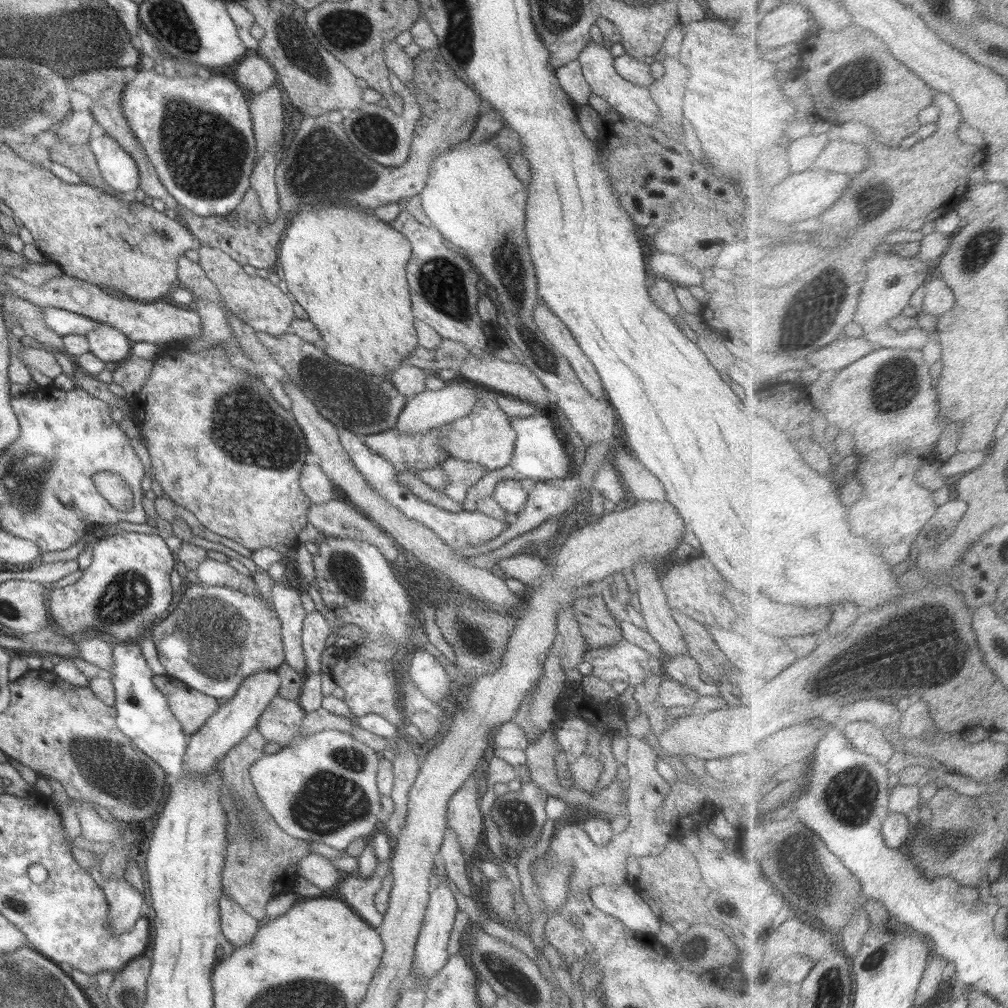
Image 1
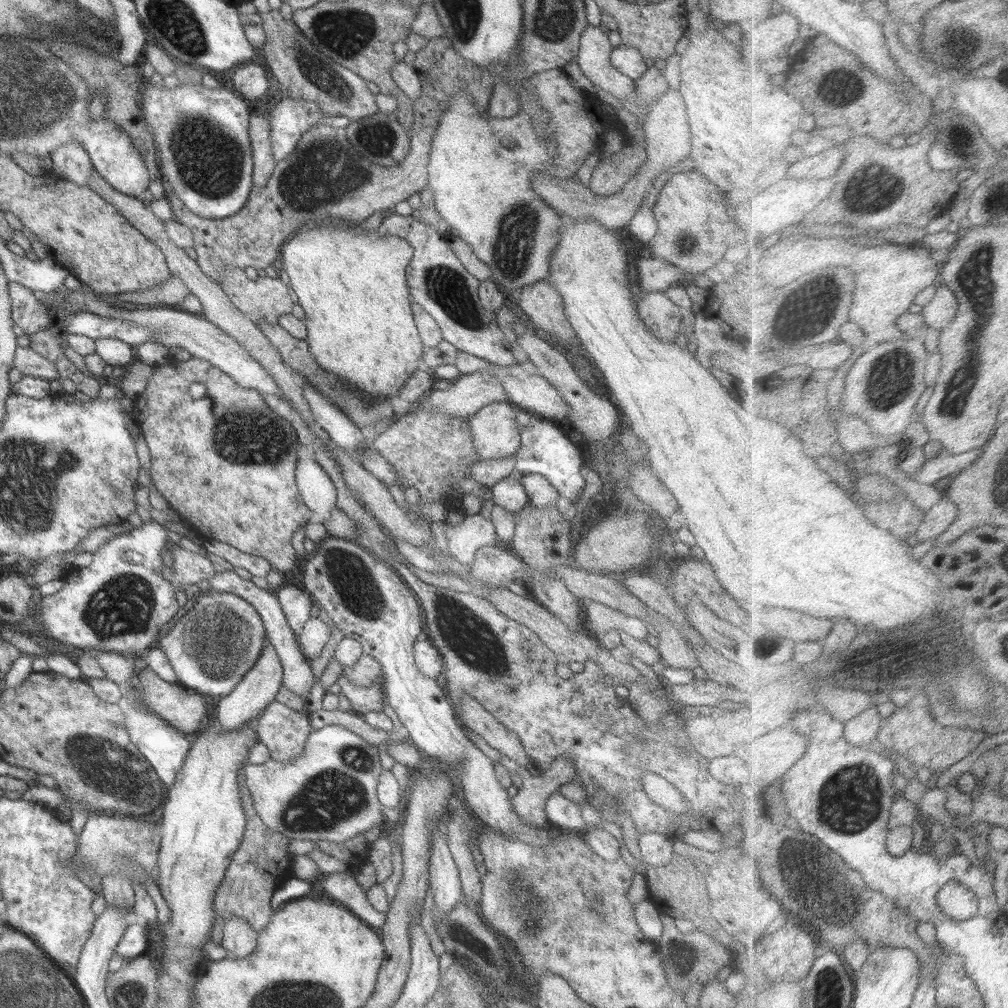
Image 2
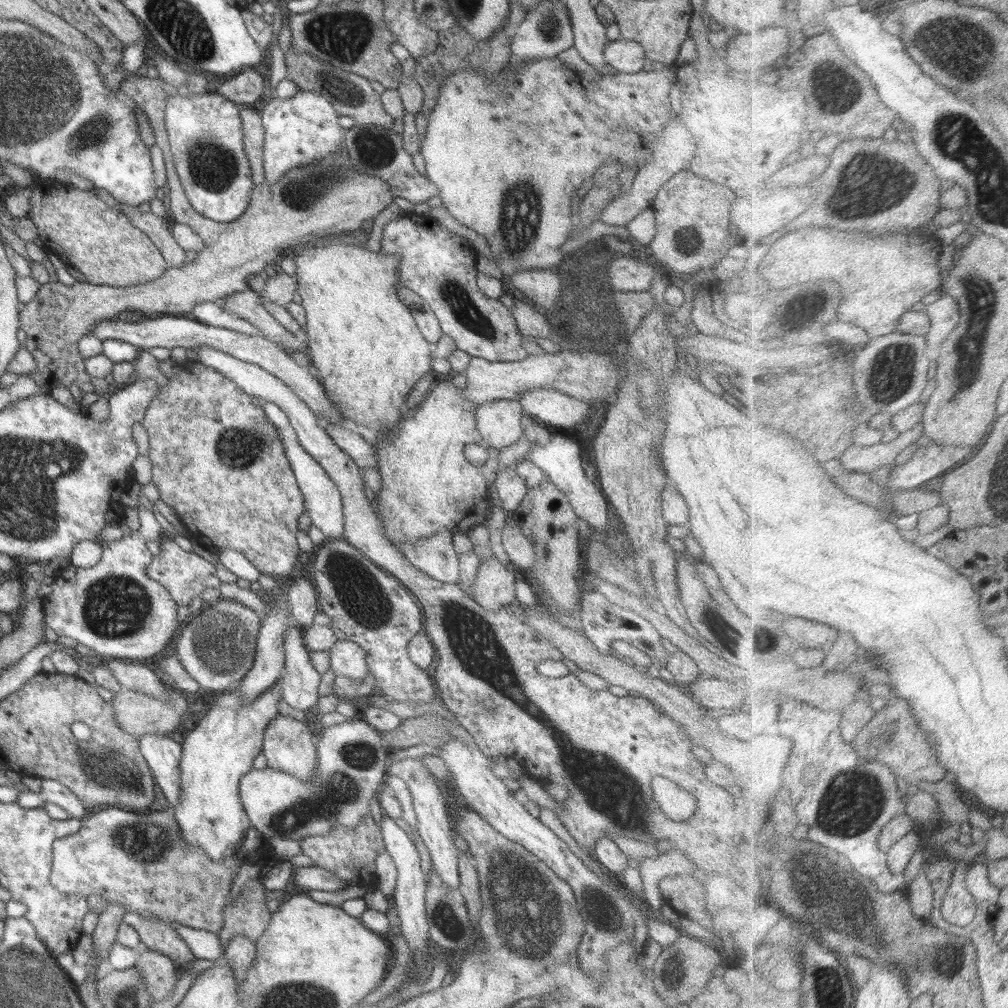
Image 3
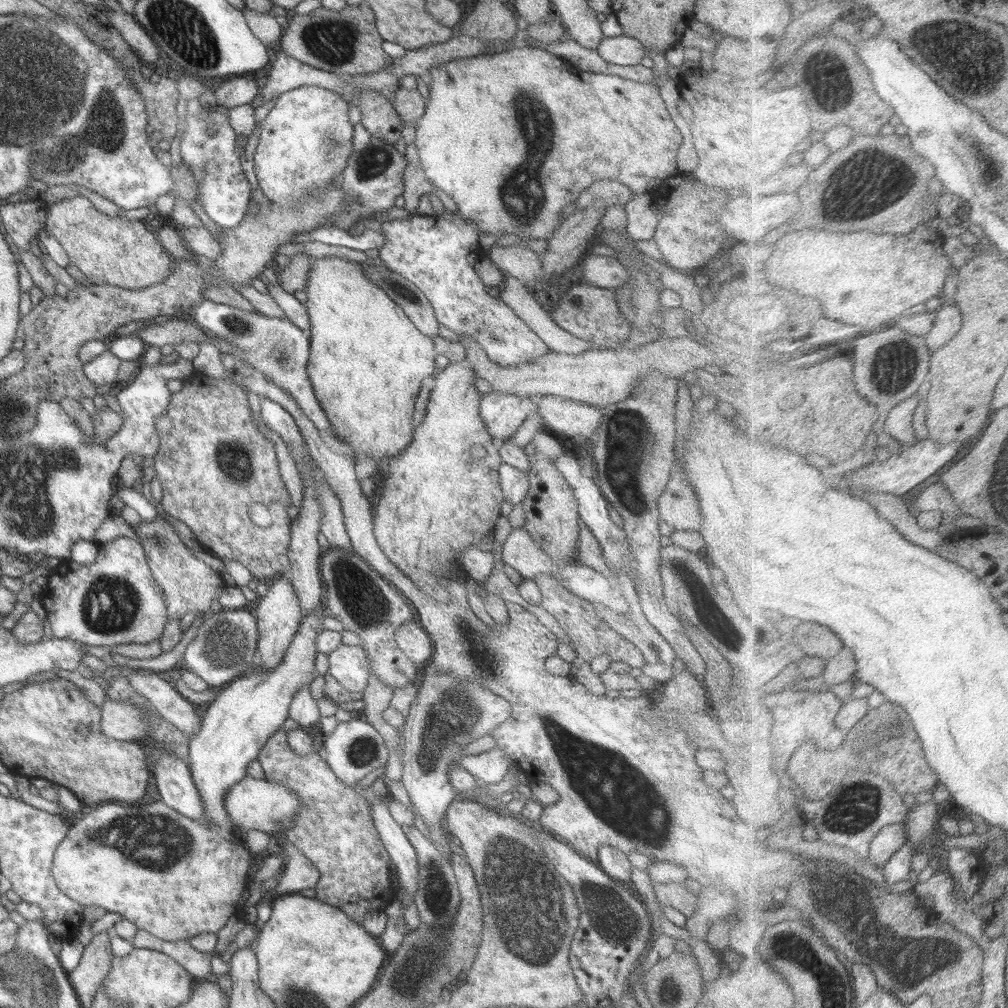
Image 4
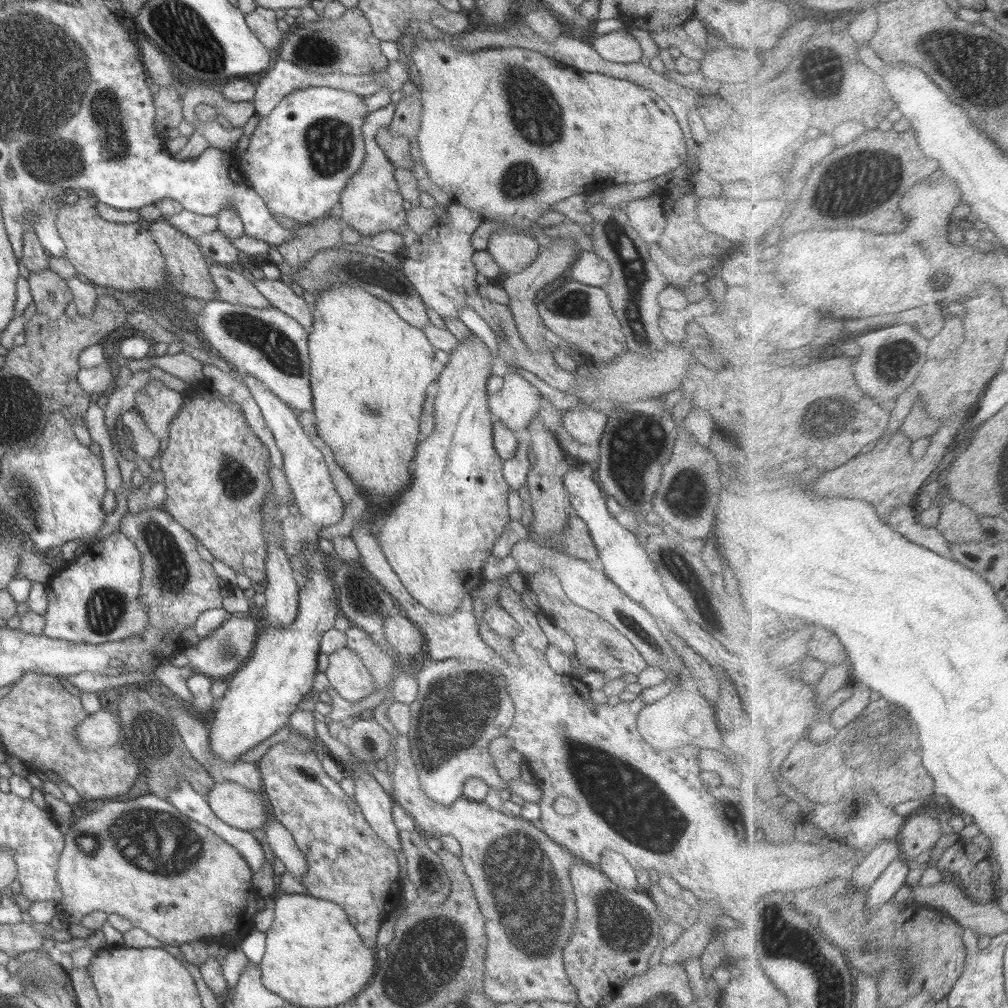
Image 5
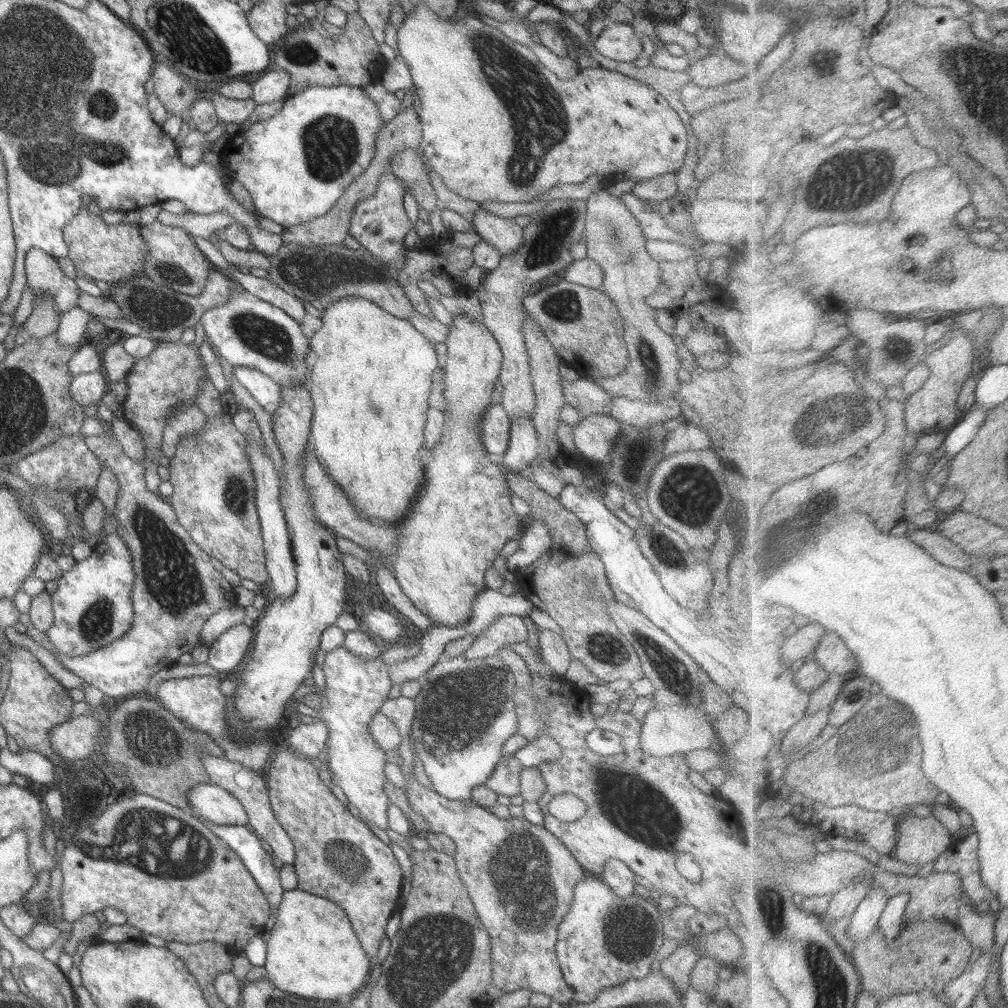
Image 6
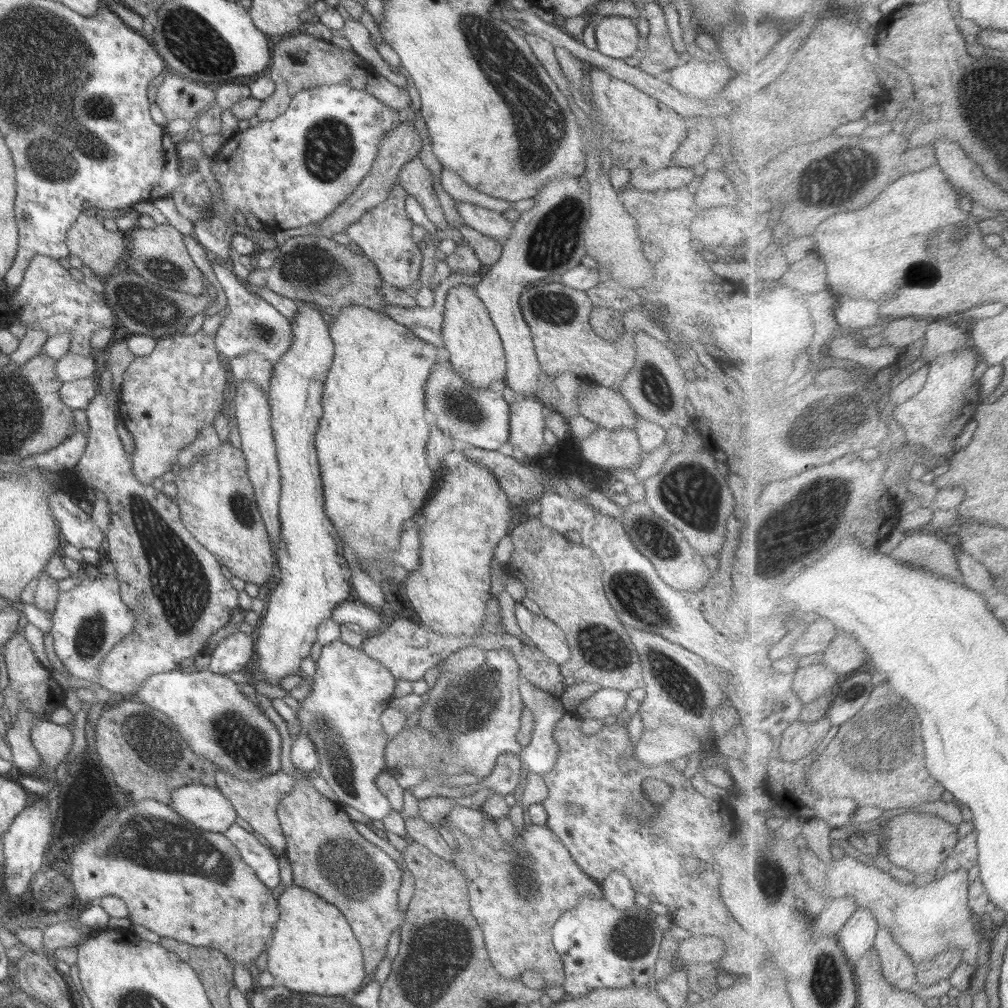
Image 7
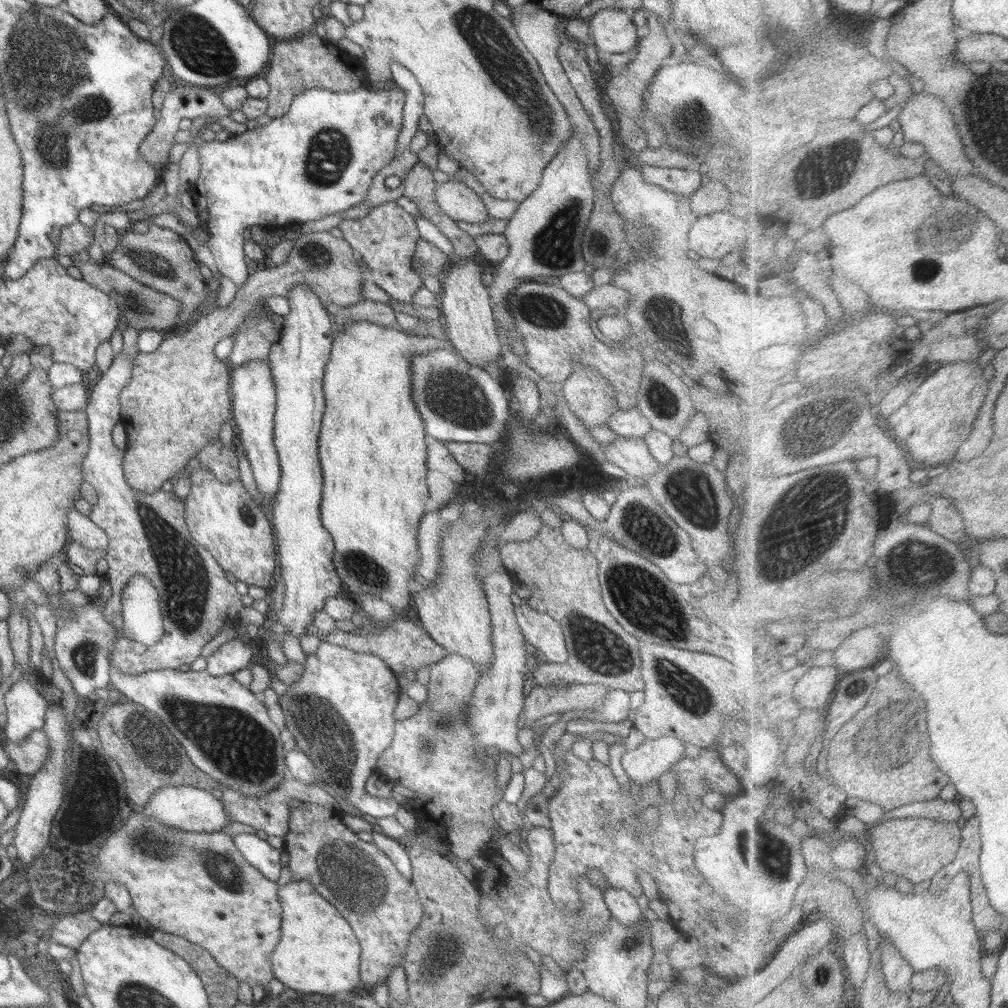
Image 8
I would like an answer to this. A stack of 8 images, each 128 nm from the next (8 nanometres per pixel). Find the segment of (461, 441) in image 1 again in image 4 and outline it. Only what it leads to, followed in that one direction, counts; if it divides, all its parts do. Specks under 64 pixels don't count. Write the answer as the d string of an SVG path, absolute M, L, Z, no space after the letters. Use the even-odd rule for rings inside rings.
M506 392L484 394L479 406L486 431L500 442L510 440L528 415L538 410L537 397L524 398Z

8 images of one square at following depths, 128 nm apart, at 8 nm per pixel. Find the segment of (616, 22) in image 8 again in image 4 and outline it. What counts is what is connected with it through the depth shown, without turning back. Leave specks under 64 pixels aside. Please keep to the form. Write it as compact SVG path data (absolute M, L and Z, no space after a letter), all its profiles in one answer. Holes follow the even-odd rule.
M624 34L605 36L600 40L596 50L606 62L618 64L618 66L636 66L646 55L645 46L640 40Z

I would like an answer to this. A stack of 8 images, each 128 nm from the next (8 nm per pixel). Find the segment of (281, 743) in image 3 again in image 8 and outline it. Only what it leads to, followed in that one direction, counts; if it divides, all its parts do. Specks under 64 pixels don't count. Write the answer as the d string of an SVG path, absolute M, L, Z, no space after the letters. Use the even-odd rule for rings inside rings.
M311 800L302 801L302 806L289 811L288 833L284 838L285 852L290 855L287 866L292 880L308 880L314 888L350 922L354 934L360 940L362 982L382 984L388 980L396 962L402 960L406 940L420 923L422 908L415 886L394 866L394 863L375 844L360 840L358 834L342 823L339 811L326 809Z

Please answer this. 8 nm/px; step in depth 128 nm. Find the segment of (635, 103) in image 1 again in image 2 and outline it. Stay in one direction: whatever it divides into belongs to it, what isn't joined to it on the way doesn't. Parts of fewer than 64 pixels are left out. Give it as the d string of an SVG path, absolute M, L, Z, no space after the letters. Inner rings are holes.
M587 22L580 34L578 48L578 66L591 82L621 103L628 98L636 98L636 81L622 74L610 62L613 46L601 26Z

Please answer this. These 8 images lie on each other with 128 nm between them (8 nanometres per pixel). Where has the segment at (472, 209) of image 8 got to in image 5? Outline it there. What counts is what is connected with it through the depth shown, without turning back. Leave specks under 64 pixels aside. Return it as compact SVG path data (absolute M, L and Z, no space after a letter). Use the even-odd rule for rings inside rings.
M501 225L498 230L490 234L486 250L492 255L494 262L506 272L507 275L518 274L525 270L535 261L537 254L540 252L541 246L539 242L532 235L524 232L514 232L508 226Z

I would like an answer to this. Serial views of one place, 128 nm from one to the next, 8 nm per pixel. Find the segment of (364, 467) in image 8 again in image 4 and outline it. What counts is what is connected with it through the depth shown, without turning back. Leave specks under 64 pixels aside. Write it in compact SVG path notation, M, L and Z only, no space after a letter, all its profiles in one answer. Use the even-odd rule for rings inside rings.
M336 253L314 260L305 292L312 331L307 376L314 394L341 441L356 454L365 453L376 460L380 469L390 457L398 457L413 442L416 397L422 380L435 376L438 370L434 342L417 330L404 310L364 275L360 263L340 258Z

